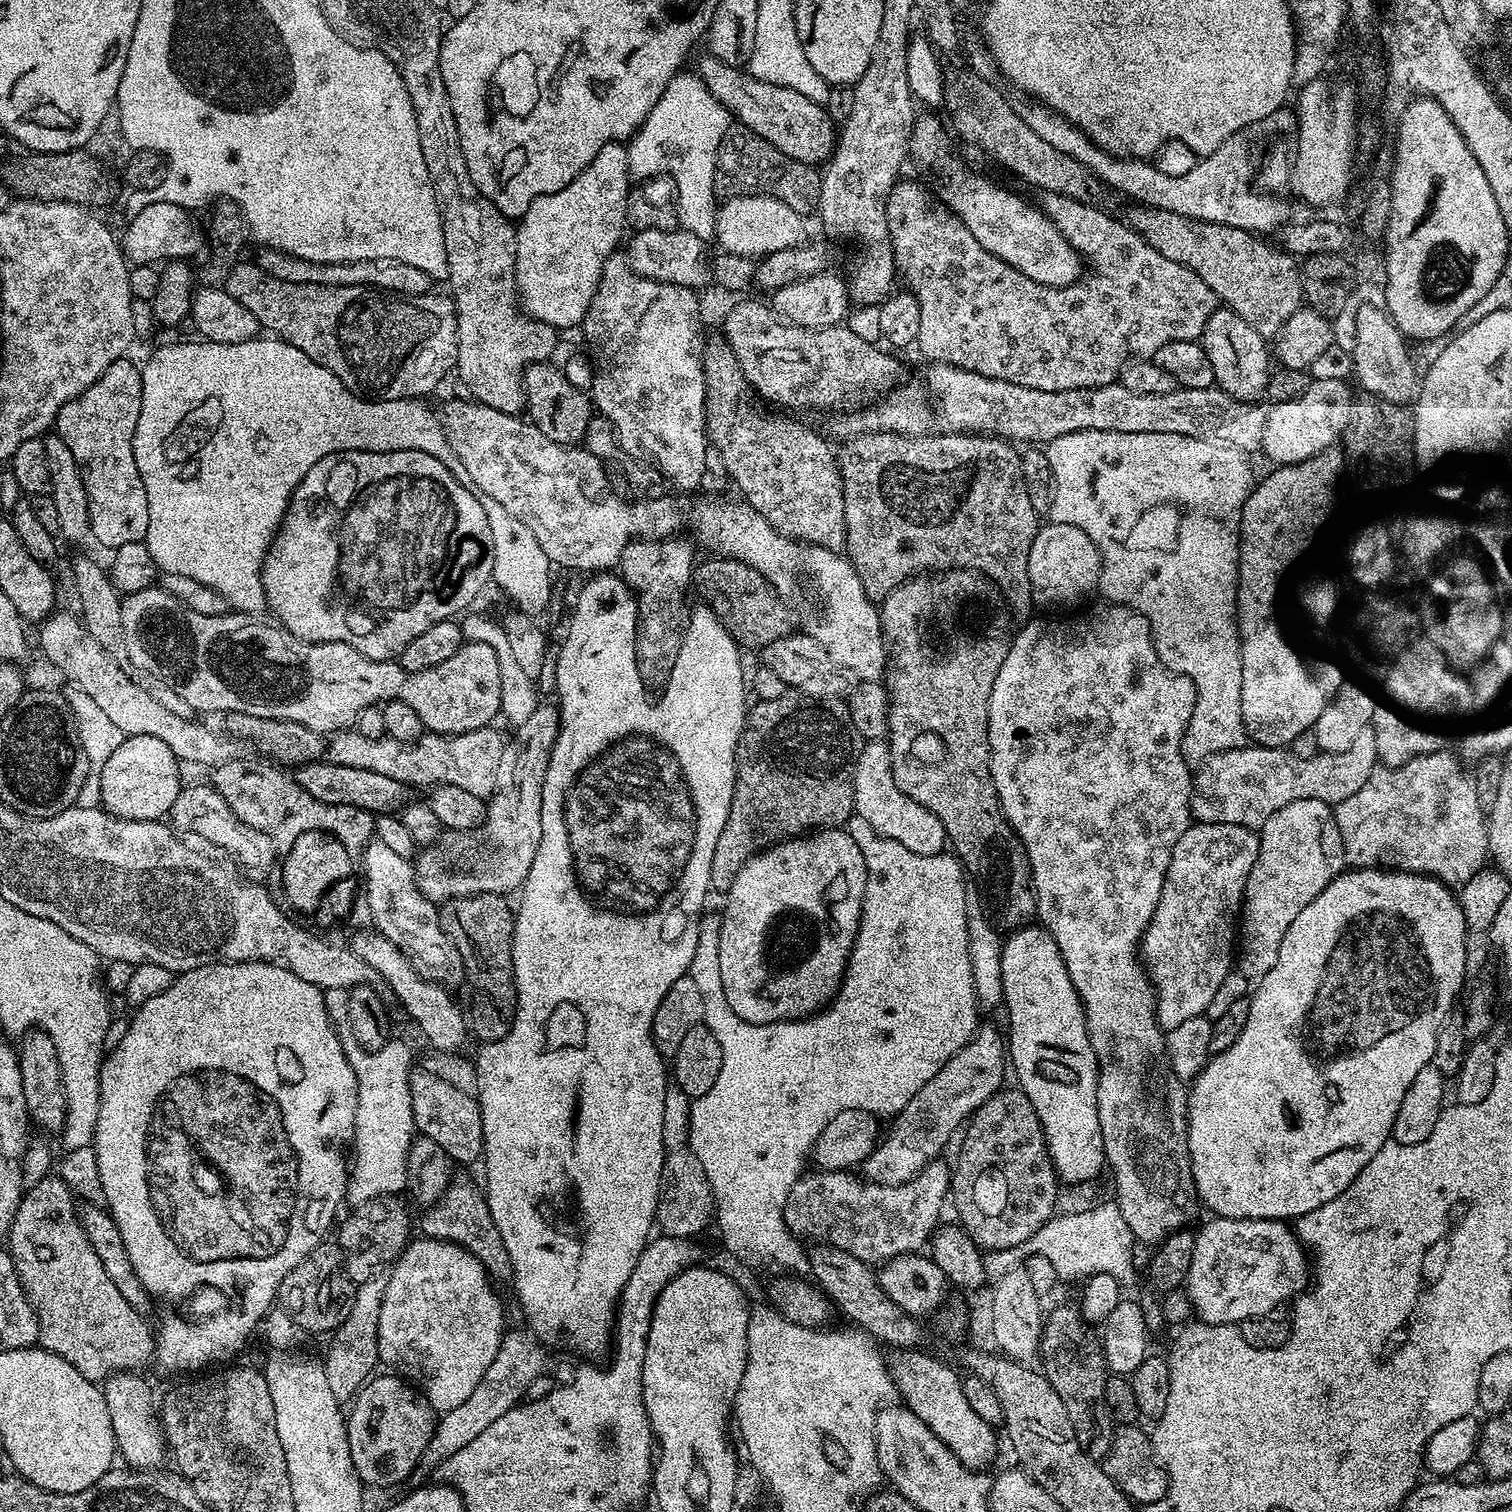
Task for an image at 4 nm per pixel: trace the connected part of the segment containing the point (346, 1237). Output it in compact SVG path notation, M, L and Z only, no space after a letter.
M399 1195L374 1198L365 1204L355 1205L352 1213L344 1221L339 1221L338 1243L344 1252L344 1268L353 1284L359 1286L366 1282L366 1278L381 1275L408 1247L408 1212L400 1199Z

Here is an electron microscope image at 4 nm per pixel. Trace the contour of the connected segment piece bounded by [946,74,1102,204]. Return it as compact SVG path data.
M967 74L961 80L951 81L946 92L946 109L952 115L951 127L956 127L955 135L981 148L988 156L993 156L1004 168L1009 168L1016 176L1021 176L1030 184L1034 184L1040 192L1064 194L1084 204L1092 204L1095 196L1102 191L1102 185L1091 172L1082 166L1082 162L1074 162L1070 154L1062 154L1062 150L1054 150L1049 146L1018 114L1014 114L1012 101L1003 96L985 77Z

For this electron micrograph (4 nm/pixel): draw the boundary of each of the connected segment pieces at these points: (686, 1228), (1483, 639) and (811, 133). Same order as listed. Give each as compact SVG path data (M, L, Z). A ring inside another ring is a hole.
M687 1146L671 1149L664 1157L660 1175L660 1197L655 1219L659 1231L674 1238L696 1238L713 1220L712 1188L708 1185L706 1170L702 1170L702 1162L698 1162L695 1151Z
M1460 560L1452 564L1441 576L1436 576L1426 588L1432 591L1432 596L1444 607L1445 616L1427 625L1426 636L1431 643L1438 645L1448 663L1453 666L1469 664L1475 666L1488 655L1488 652L1501 639L1504 627L1504 617L1501 605L1496 605L1492 597L1493 585L1489 577L1472 560Z
M704 54L704 57L701 58L698 75L717 102L728 109L739 123L754 130L754 134L766 138L766 142L770 142L770 146L782 150L782 154L809 166L823 165L832 155L838 139L838 128L837 125L836 127L832 125L833 117L823 103L806 98L806 94L798 94L798 90L762 82L758 78L754 78L751 72L743 67L722 62L717 56L711 54Z

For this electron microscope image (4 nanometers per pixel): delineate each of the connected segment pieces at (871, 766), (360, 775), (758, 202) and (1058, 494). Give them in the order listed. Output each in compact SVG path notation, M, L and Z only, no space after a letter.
M875 748L864 753L864 759L860 762L856 802L860 806L860 812L881 830L881 836L885 836L887 840L896 840L906 846L906 850L923 856L938 856L945 851L946 837L942 822L914 798L905 799L904 796L899 796L892 780L889 780L887 761Z
M330 758L300 764L296 770L297 772L294 772L295 782L298 786L302 786L307 799L317 800L330 806L361 807L362 810L380 817L388 816L391 812L399 813L410 800L409 785L394 782L394 778L386 778L386 774L374 774L374 770L358 770L358 766L335 764Z
M733 196L719 205L716 213L715 239L720 240L719 247L725 252L733 252L749 258L763 258L778 250L795 248L801 243L805 239L804 219L805 217L795 212L789 204L776 200L773 196Z
M1082 430L1074 434L1062 434L1062 438L1056 438L1046 446L1048 452L1048 468L1052 471L1052 480L1056 483L1056 489L1052 492L1052 516L1050 516L1053 524L1069 524L1070 526L1078 526L1088 535L1096 544L1096 548L1100 551L1100 586L1099 595L1108 602L1136 602L1132 600L1140 600L1139 607L1148 618L1148 624L1152 628L1152 641L1156 647L1156 653L1160 655L1160 660L1165 666L1174 672L1180 673L1182 676L1188 676L1194 682L1196 687L1196 705L1194 706L1194 714L1190 718L1190 722L1184 731L1182 738L1182 754L1185 760L1189 762L1203 762L1208 760L1214 754L1219 752L1229 752L1235 748L1245 747L1246 733L1244 723L1242 722L1242 662L1240 661L1240 630L1236 627L1236 585L1240 575L1240 512L1244 508L1248 495L1252 493L1254 487L1254 479L1252 480L1252 468L1248 465L1249 457L1245 453L1227 447L1222 444L1215 443L1211 440L1199 440L1193 436L1183 436L1182 434L1122 434L1121 432L1103 432L1102 430Z

